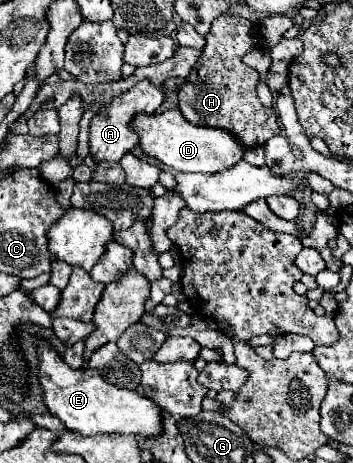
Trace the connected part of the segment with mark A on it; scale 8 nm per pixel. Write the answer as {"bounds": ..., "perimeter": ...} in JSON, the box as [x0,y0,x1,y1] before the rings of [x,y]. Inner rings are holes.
{"bounds":[89,81,165,163],"perimeter":[[[147,81],[137,83],[127,93],[115,97],[89,123],[89,155],[95,161],[117,163],[125,153],[129,153],[139,143],[139,137],[135,135],[135,131],[131,131],[131,119],[133,119],[133,115],[135,113],[155,113],[157,107],[163,103],[163,99],[165,99],[163,87],[151,87],[151,83],[147,83]]]}

